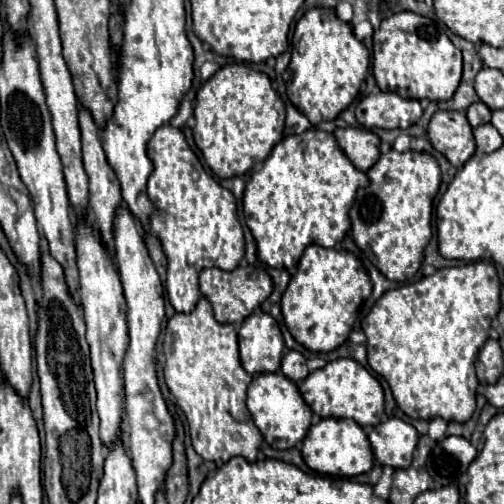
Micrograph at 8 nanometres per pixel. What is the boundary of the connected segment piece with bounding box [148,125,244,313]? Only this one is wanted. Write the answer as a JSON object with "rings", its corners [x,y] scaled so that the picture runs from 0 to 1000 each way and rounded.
{"rings":[[[321,248],[294,284],[294,312],[306,327],[294,351],[294,395],[302,399],[298,458],[317,474],[333,514],[329,577],[349,621],[377,621],[393,593],[393,542],[409,530],[464,534],[484,510],[484,462],[468,427],[468,395],[409,347],[373,292],[357,256]]]}

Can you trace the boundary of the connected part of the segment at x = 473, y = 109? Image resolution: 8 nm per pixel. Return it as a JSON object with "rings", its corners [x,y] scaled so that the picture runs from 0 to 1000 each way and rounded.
{"rings":[[[948,200],[944,208],[933,208],[933,212],[925,216],[925,232],[929,232],[929,244],[933,244],[937,252],[948,252],[948,248],[972,244],[976,220],[972,220],[956,200]]]}

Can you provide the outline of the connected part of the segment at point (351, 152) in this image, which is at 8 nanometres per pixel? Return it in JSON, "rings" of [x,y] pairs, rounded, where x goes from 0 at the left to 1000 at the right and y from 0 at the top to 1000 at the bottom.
{"rings":[[[710,252],[667,256],[663,272],[671,292],[694,315],[694,323],[718,343],[726,343],[754,312],[754,276],[730,256]]]}

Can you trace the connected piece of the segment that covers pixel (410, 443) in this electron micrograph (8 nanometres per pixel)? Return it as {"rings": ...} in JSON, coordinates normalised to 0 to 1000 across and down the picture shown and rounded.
{"rings":[[[770,831],[766,839],[754,839],[738,847],[730,859],[742,911],[754,923],[770,923],[782,931],[810,931],[817,919],[817,899],[829,879],[825,851],[798,835],[798,831]]]}

